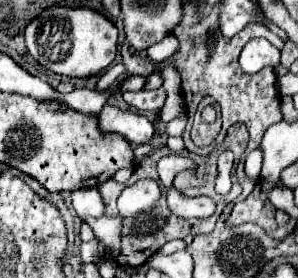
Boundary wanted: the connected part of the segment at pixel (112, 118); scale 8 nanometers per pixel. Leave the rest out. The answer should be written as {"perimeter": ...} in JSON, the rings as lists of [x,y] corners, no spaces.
{"perimeter":[[[105,104],[105,108],[97,114],[97,118],[101,132],[119,134],[131,146],[147,144],[153,138],[153,124],[149,122],[149,118],[133,110],[121,110],[117,106]]]}

